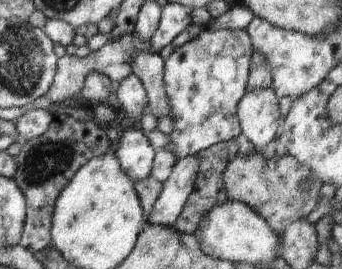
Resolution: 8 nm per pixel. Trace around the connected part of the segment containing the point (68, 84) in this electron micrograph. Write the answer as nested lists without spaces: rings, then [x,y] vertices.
[[[132,31],[132,33],[122,35],[122,38],[118,37],[118,39],[109,40],[106,45],[96,52],[82,51],[76,56],[66,54],[57,61],[56,76],[45,97],[48,97],[48,99],[52,101],[52,104],[72,103],[74,95],[80,93],[83,89],[86,75],[88,75],[90,71],[104,73],[104,75],[116,85],[117,83],[120,83],[120,81],[126,79],[126,77],[132,75],[130,63],[132,63],[134,53],[138,53],[138,51],[147,54],[153,53],[152,47],[150,47],[150,41],[142,41],[142,39],[138,37],[138,33]]]

